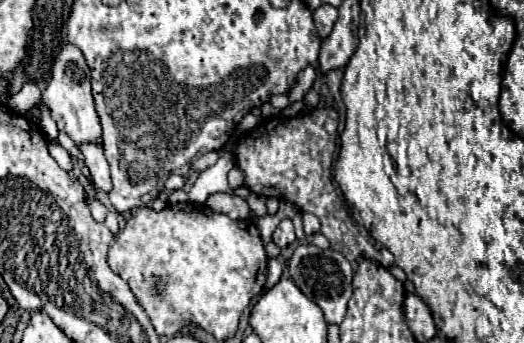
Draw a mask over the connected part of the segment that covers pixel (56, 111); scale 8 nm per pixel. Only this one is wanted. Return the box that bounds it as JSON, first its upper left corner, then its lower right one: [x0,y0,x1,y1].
[42,44,102,144]

